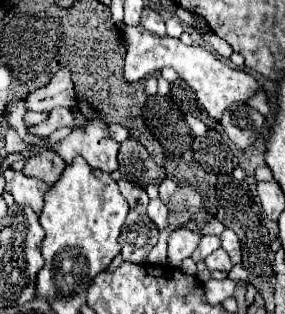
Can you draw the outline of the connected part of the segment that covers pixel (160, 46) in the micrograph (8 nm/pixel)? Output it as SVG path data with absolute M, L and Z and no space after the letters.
M141 24L125 26L123 42L127 48L127 56L125 56L125 78L127 80L143 80L143 78L151 76L153 72L159 72L161 68L171 66L179 72L179 78L183 78L193 88L193 92L197 94L197 100L203 104L205 112L215 120L219 120L221 112L225 108L229 108L231 104L247 102L247 98L253 96L255 90L261 90L257 80L253 80L253 76L249 76L237 68L231 68L227 62L219 60L217 56L203 50L201 46L185 46L177 38L157 36L149 30L145 30Z

